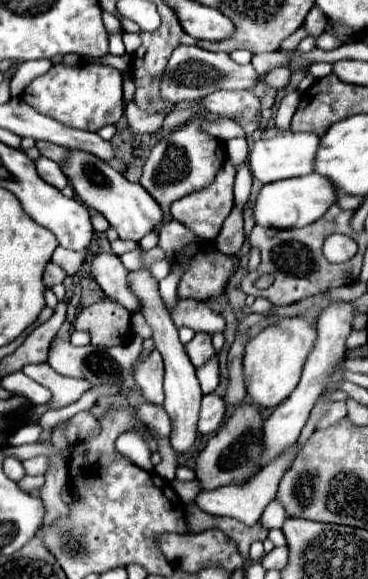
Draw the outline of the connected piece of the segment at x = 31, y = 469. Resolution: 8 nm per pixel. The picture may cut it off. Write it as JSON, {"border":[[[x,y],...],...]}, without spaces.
{"border":[[[34,457],[34,459],[24,461],[24,469],[28,475],[46,475],[48,467],[50,467],[48,457]]]}

